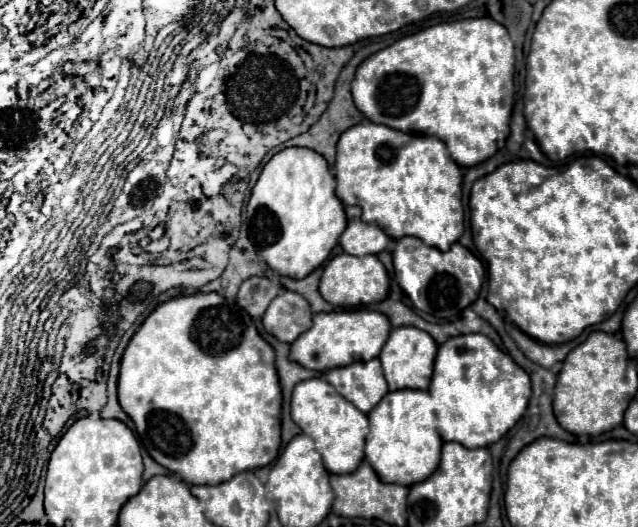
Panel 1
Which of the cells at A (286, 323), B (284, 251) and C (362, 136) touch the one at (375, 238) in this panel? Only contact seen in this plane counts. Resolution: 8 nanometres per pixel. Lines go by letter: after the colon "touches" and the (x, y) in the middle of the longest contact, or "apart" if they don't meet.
A: apart
B: touches (346, 223)
C: touches (369, 222)

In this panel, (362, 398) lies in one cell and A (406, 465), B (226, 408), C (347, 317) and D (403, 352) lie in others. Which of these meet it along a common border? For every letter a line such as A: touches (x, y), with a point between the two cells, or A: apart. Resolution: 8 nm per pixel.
A: touches (377, 402)
B: apart
C: touches (350, 363)
D: touches (383, 373)

